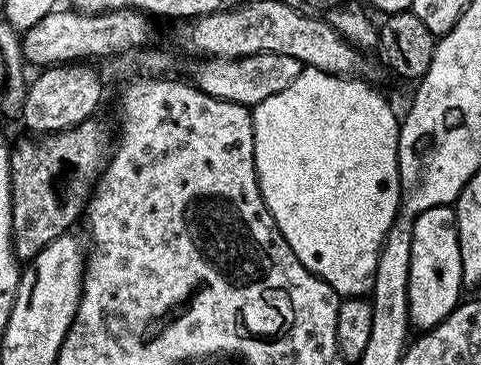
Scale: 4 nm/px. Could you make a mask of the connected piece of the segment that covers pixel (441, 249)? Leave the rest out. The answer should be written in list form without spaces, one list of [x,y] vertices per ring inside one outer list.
[[[451,206],[429,208],[417,216],[413,224],[413,256],[409,264],[412,279],[423,277],[427,283],[423,290],[414,291],[413,298],[419,303],[412,305],[409,310],[412,319],[420,318],[427,323],[437,323],[442,318],[448,318],[455,311],[461,301],[459,290],[464,289],[461,276],[461,248],[459,247],[459,233],[455,227],[455,212]]]

